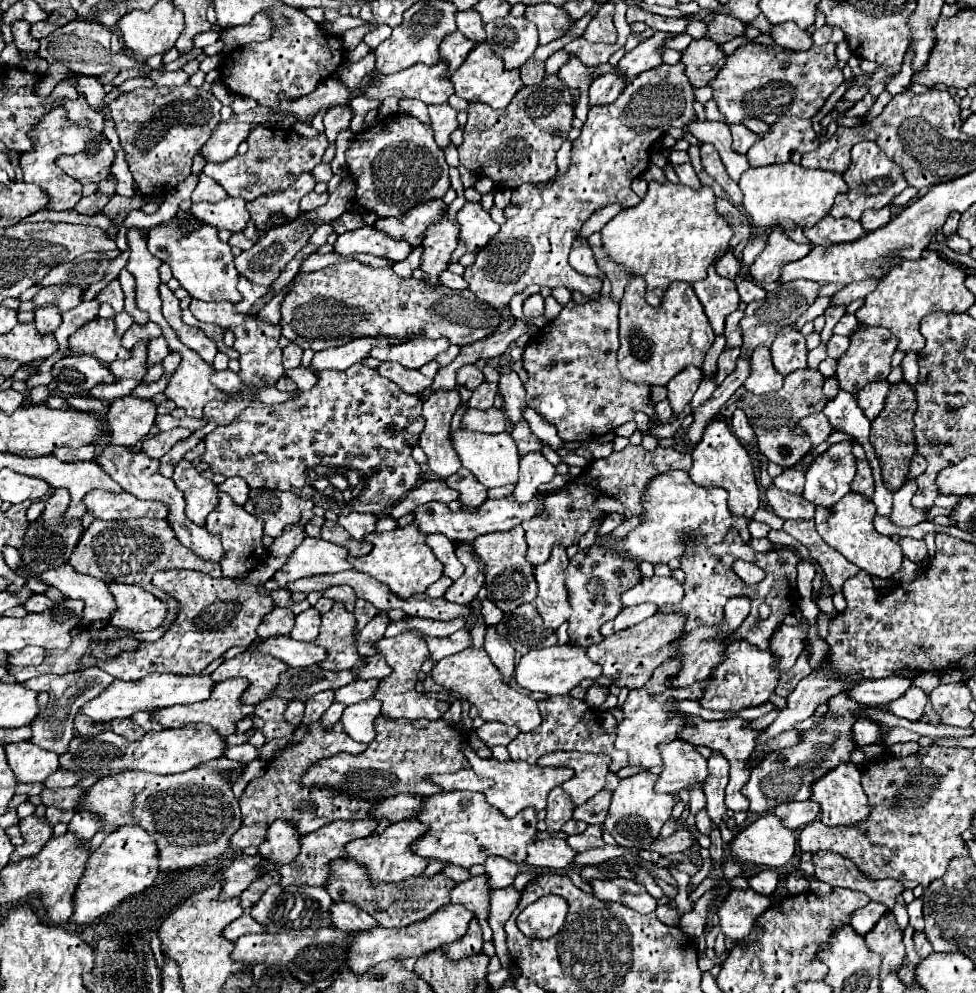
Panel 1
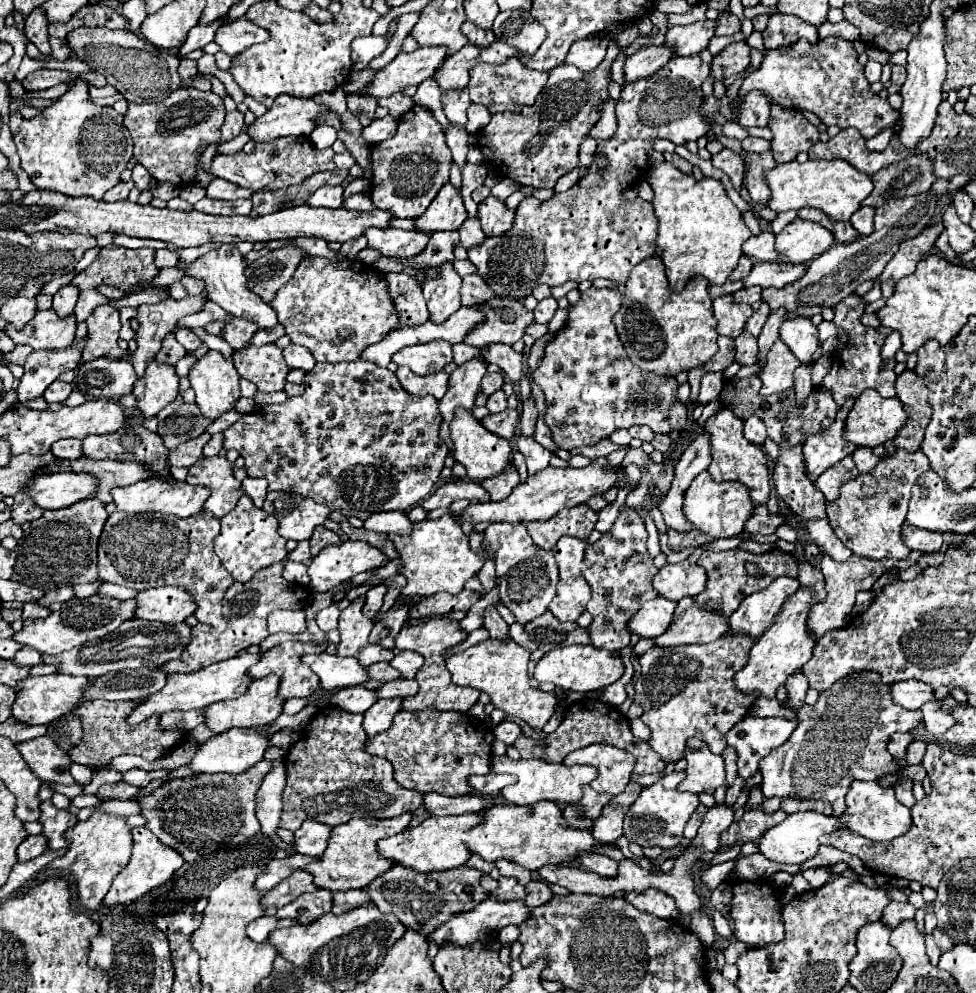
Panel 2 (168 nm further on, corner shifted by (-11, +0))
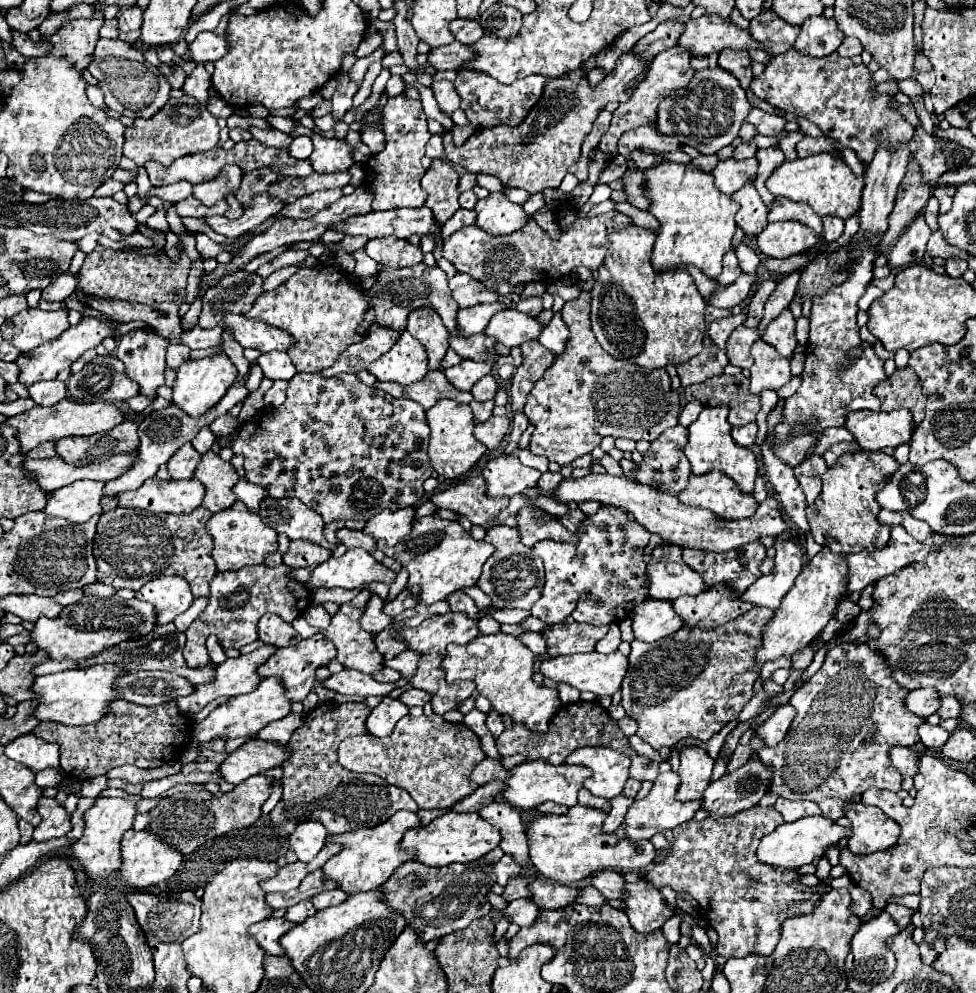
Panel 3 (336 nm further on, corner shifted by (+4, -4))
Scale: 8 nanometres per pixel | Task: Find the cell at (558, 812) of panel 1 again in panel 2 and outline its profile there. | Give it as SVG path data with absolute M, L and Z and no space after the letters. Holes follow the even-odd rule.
M590 785L584 787L584 797L574 803L578 809L580 809L580 817L590 817L590 819L596 819L602 811L602 807L610 801L612 797L606 797L602 793L596 793Z

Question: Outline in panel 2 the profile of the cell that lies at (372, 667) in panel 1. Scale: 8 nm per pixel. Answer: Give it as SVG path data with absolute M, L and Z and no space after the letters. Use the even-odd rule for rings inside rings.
M396 651L396 657L390 661L390 665L398 669L404 679L412 679L422 663L424 663L424 657L420 657L414 651Z

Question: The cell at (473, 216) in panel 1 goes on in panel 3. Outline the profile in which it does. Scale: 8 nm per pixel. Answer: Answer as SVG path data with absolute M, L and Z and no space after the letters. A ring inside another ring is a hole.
M491 193L487 199L481 199L475 211L477 225L491 235L515 233L525 227L525 221L531 221L531 215L527 215L521 205L511 203L503 193Z

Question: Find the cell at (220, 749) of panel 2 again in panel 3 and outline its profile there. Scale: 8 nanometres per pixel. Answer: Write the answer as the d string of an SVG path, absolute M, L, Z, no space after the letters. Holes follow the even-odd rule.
M255 739L241 745L221 763L221 775L227 783L239 785L241 781L253 775L259 775L273 767L281 767L289 757L291 757L289 745Z

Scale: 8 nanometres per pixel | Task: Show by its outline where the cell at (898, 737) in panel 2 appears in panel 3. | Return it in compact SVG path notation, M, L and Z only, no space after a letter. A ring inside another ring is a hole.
M895 747L895 749L891 749L889 757L891 757L893 765L901 771L901 775L915 777L919 773L919 769L917 769L917 757L919 757L919 753L917 751L905 749L905 747Z

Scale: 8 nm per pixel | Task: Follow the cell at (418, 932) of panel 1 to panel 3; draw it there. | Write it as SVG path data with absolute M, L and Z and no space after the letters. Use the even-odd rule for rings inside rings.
M517 899L507 905L503 915L507 915L511 919L511 923L515 923L519 927L529 927L529 925L533 925L533 921L537 921L539 911L541 909L537 907L537 903L533 903L533 899Z

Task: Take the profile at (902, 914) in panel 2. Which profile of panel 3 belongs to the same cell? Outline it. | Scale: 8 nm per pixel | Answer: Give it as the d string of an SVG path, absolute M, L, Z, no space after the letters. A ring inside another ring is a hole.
M889 903L887 909L885 909L889 915L893 915L893 919L897 921L899 929L907 929L911 925L911 917L913 917L913 909L905 907L905 905L899 905L899 903Z

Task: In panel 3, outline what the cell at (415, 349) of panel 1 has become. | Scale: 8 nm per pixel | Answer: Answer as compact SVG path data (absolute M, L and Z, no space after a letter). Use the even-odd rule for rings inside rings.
M403 331L397 343L391 347L391 351L373 361L373 365L369 365L367 371L375 375L377 381L409 385L425 377L427 353L417 339L413 339L407 331Z

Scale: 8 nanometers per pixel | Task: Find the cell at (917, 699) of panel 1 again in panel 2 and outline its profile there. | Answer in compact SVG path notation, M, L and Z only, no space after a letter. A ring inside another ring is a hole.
M938 701L924 703L920 707L920 711L922 711L922 723L924 723L926 731L930 731L936 737L944 735L954 725L954 719L948 713L942 713Z

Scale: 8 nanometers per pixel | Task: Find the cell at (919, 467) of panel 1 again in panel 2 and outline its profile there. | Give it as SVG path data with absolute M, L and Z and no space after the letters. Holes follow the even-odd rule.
M896 451L890 459L880 461L872 473L860 475L858 479L842 485L838 499L826 505L834 533L848 549L852 549L854 555L868 559L906 559L910 549L904 545L900 531L906 521L908 497L920 473L928 469L930 463L922 451Z

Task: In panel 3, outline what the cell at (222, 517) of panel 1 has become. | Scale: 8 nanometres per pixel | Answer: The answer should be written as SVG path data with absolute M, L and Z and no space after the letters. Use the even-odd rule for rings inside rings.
M237 501L225 511L215 513L207 521L207 531L215 541L211 557L215 559L219 571L239 571L245 565L263 563L265 555L277 551L277 533L269 525L265 525L259 515L247 511L247 507L241 501Z

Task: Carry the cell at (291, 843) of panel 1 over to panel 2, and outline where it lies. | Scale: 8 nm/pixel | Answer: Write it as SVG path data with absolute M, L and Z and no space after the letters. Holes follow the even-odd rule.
M304 821L302 827L294 833L294 847L298 853L302 855L310 855L310 857L320 857L326 849L326 841L330 835L330 827L318 821Z

